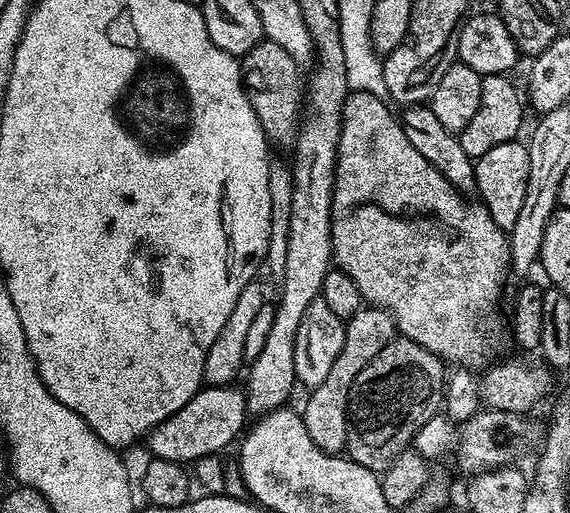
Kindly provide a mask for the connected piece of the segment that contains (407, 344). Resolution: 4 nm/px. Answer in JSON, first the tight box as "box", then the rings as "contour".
{"box":[345,337,447,472],"contour":[[[394,337],[386,347],[379,349],[376,357],[355,377],[349,390],[349,432],[345,442],[348,458],[375,472],[388,467],[400,451],[406,450],[413,442],[413,435],[439,414],[447,394],[446,364],[432,355],[423,345],[404,337]]]}

